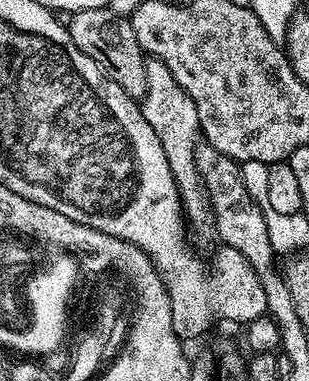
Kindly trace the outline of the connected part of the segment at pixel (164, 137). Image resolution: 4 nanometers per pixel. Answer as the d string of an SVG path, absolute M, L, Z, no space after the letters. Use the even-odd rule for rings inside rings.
M157 58L146 61L146 92L142 99L142 109L146 124L154 128L154 136L165 153L166 164L180 194L180 205L189 227L198 233L209 233L213 225L212 212L208 205L208 194L204 191L202 180L198 176L198 168L194 164L194 152L198 145L200 121L194 104L186 96L184 90L174 80L174 76Z

